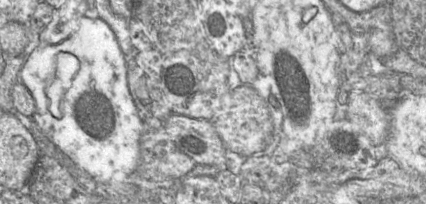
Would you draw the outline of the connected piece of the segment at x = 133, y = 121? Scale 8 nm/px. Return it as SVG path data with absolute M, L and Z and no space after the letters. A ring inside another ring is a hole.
M83 17L73 34L59 44L39 44L26 58L20 72L19 81L35 100L34 120L40 130L66 154L78 167L96 181L122 183L136 171L139 162L139 140L142 118L131 97L127 82L127 66L116 36L112 29L100 18ZM60 52L74 55L79 61L79 69L63 94L60 117L54 117L48 107L46 88L55 78L56 58Z

